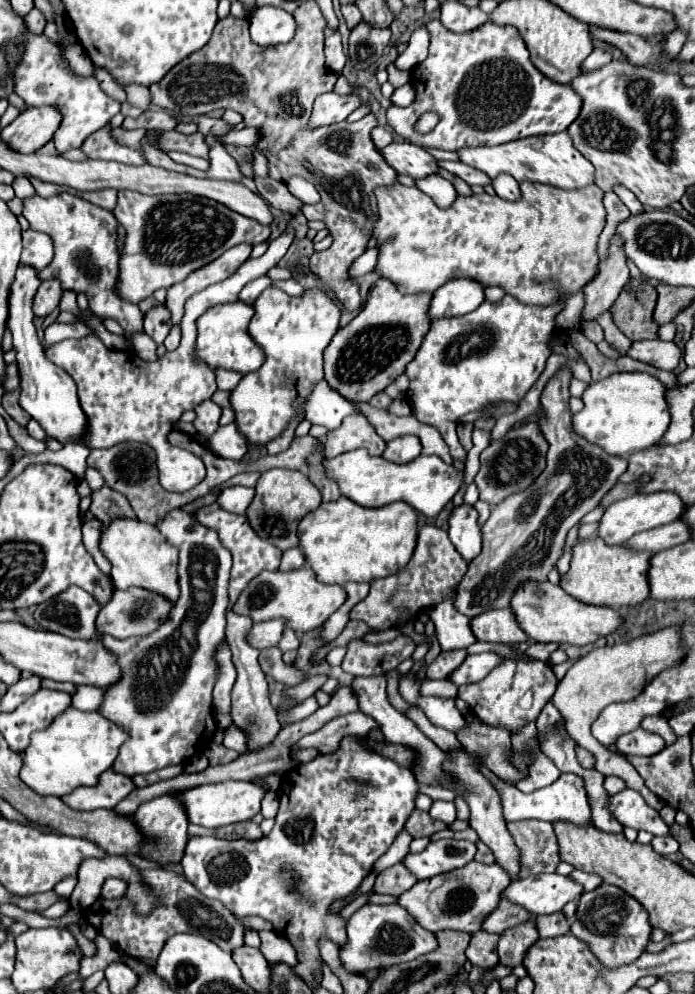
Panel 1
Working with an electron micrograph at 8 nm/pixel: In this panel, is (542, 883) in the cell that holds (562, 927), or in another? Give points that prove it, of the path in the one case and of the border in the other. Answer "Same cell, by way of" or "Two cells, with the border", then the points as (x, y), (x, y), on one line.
Two cells, with the border (536, 917), (547, 914), (559, 913), (560, 911), (562, 911)

